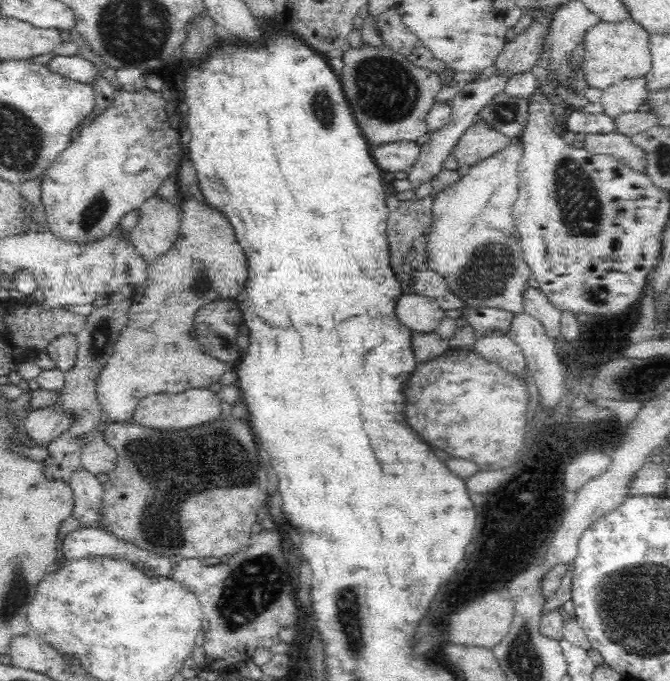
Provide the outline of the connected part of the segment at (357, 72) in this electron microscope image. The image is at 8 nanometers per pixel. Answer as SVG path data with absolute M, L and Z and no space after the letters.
M365 45L362 48L347 48L342 59L345 63L345 68L340 74L342 87L344 87L348 104L370 148L375 149L394 142L416 143L416 140L427 132L426 118L430 108L436 103L434 100L436 94L441 89L440 79L435 74L414 66L403 56L384 46L372 48Z

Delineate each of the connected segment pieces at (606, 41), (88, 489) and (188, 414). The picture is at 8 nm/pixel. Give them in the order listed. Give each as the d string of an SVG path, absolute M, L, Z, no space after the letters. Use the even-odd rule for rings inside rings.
M631 20L618 24L598 22L591 27L586 39L586 52L581 70L590 87L597 89L608 88L616 81L646 74L651 68L651 54L648 46L648 31Z
M80 465L70 471L69 483L76 495L74 518L79 520L80 526L100 527L95 524L97 519L95 510L99 505L99 496L101 495L101 482L96 478L96 474Z
M189 388L182 392L160 391L148 393L141 399L130 421L154 428L186 428L218 418L221 414L221 398L208 388Z

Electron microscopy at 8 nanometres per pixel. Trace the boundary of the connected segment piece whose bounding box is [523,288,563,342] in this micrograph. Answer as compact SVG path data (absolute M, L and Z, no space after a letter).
M528 288L524 294L523 310L537 318L544 328L544 333L552 338L552 341L560 340L563 336L561 325L561 310L557 308L548 299L546 294L543 294L539 288Z

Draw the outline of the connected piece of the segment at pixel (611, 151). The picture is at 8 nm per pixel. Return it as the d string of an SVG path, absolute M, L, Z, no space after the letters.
M617 132L588 133L584 138L584 149L591 153L612 155L624 166L636 172L644 172L643 152L632 141L631 137Z

